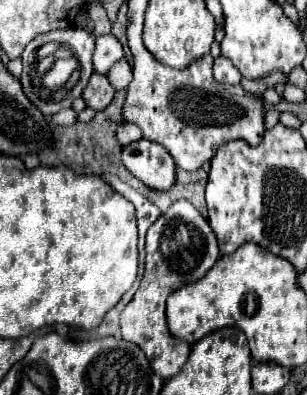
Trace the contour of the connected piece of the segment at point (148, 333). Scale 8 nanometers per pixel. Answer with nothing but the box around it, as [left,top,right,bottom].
[120,199,220,379]

